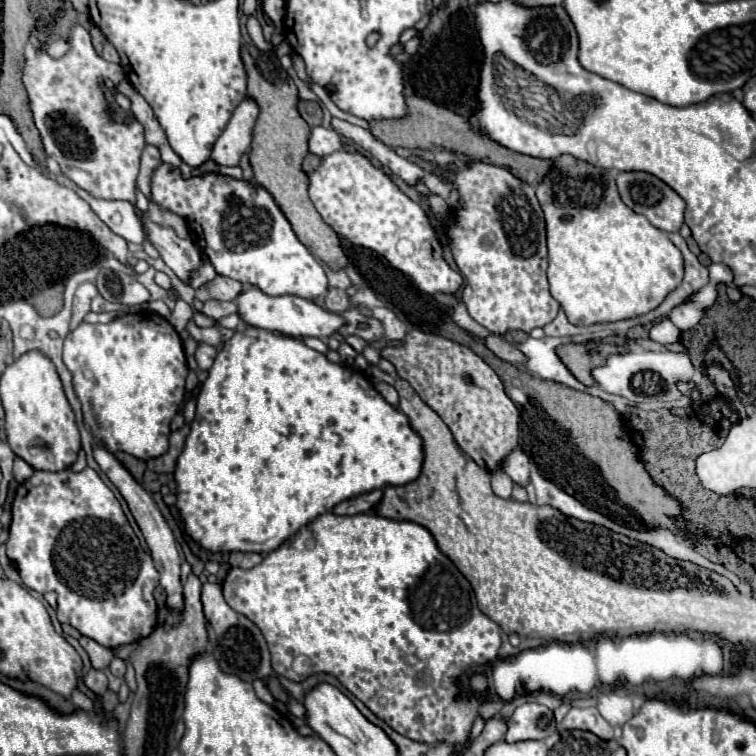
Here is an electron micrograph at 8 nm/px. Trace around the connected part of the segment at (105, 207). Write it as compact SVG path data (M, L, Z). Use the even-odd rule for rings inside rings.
M76 190L76 192L92 206L92 210L100 216L100 220L112 232L120 234L126 242L134 242L138 246L144 242L142 226L138 222L134 206L130 202L122 202L122 200L98 200L98 198L88 196L82 190Z

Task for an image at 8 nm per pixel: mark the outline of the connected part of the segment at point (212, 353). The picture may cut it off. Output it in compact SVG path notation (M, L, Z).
M204 342L198 344L198 350L196 350L196 362L198 362L198 368L200 370L208 370L212 366L216 358L216 348L214 346L208 346Z

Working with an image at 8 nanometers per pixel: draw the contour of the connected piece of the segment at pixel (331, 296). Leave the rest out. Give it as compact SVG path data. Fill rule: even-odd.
M330 288L326 298L324 298L324 306L330 312L348 312L350 310L348 294L344 290L340 290L340 288Z

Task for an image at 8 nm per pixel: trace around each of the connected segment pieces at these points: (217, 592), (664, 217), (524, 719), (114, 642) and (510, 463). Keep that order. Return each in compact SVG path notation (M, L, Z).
M210 582L204 584L204 588L202 588L202 604L204 604L206 620L208 620L208 636L210 636L208 646L214 652L214 656L218 658L222 670L228 672L228 674L236 674L246 682L270 676L270 672L272 672L270 652L268 652L266 640L264 640L262 632L260 632L260 628L254 622L250 622L246 616L240 618L240 614L234 612L226 604L226 600L222 596L222 586L218 582L216 584L210 584Z
M620 172L618 174L618 190L622 196L622 202L630 206L634 212L644 214L650 224L664 232L678 232L684 224L684 200L660 178L648 172Z
M526 702L514 710L508 718L508 730L504 734L504 742L518 740L540 740L550 736L556 730L554 712L542 704Z
M88 466L82 472L72 472L70 468L60 472L34 470L34 474L20 484L12 502L6 556L14 562L22 582L30 590L40 594L52 590L58 594L56 612L62 624L74 626L78 632L106 648L138 642L150 636L158 622L158 608L152 596L158 586L158 570L154 568L152 556L142 550L114 492L102 482L98 472Z
M514 448L514 450L508 454L508 458L504 458L502 466L504 466L506 474L508 474L514 482L526 486L526 482L528 482L528 478L530 478L530 460L528 460L528 456L522 452L522 448Z

